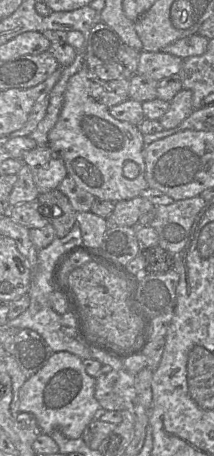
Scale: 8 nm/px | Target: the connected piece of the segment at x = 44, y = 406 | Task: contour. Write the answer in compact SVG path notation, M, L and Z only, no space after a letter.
M67 351L53 352L46 364L28 377L19 390L19 412L32 414L41 433L58 430L69 439L82 437L86 426L103 410L95 398L96 378L89 376L83 359Z

